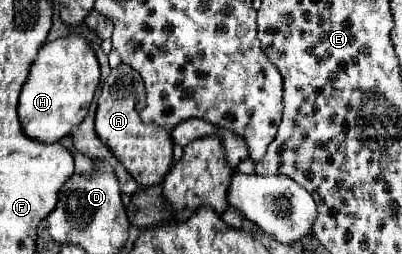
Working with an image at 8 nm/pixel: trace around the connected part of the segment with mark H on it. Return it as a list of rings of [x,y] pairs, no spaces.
[[[69,35],[39,49],[39,57],[31,67],[29,79],[19,97],[19,121],[23,133],[43,143],[57,143],[79,125],[93,101],[99,85],[99,63],[89,41],[79,35]]]

